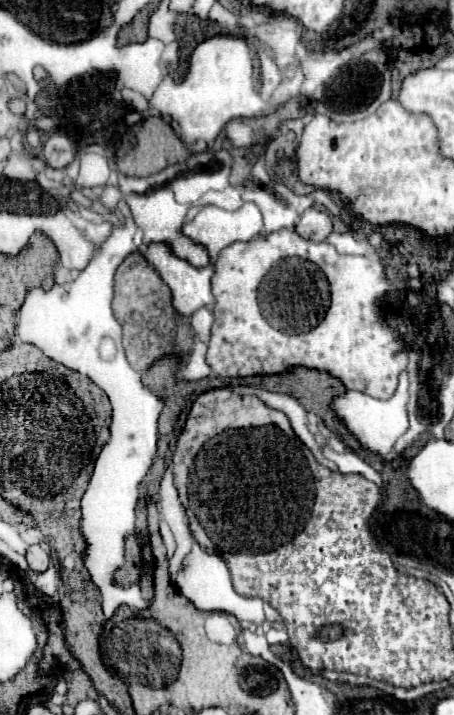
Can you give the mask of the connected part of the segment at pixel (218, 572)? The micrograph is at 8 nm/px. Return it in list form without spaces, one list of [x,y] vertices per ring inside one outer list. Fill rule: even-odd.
[[[194,544],[192,552],[186,556],[184,570],[178,574],[178,578],[174,582],[180,590],[180,594],[186,600],[190,600],[198,610],[228,612],[228,614],[234,614],[240,622],[244,620],[244,622],[252,622],[256,626],[260,626],[264,622],[264,610],[262,610],[264,602],[260,598],[246,598],[246,596],[238,594],[238,590],[232,588],[226,562],[218,554],[206,554],[202,548],[198,548],[198,544]]]

